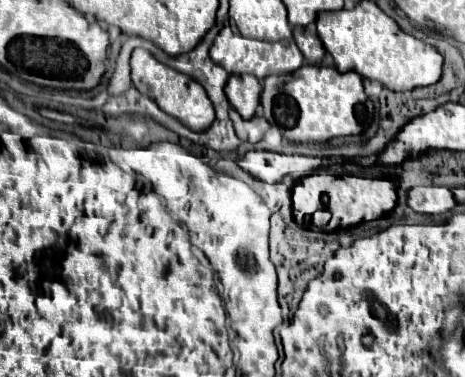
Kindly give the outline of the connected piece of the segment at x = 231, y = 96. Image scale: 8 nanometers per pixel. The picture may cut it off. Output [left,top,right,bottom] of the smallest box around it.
[226,75,260,119]

